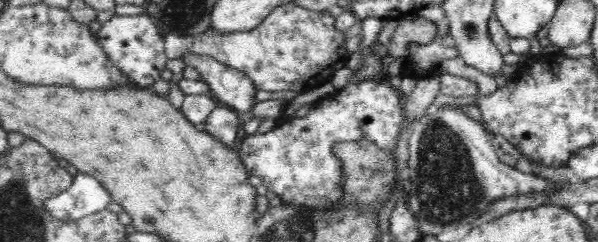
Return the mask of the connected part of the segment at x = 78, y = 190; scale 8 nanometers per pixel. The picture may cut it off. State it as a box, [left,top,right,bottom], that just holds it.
[45,173,111,222]

